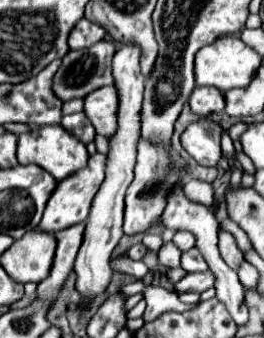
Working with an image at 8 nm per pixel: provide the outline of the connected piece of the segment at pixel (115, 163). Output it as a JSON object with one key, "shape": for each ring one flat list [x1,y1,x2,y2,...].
{"shape":[[123,45,115,57,113,57,113,79,115,79,115,89,119,97,119,107,117,107,117,129,109,137,109,153,107,153,107,167,105,167,105,181,101,189,97,191,89,217,87,217,87,227,85,227,85,237,83,245,79,249,79,255,75,259,75,273,77,273,77,289,81,291,85,301,91,301,95,295,105,291,111,279,111,253,117,247,119,239,123,237,123,199,125,199,125,189,129,187,133,179,133,165,137,157,137,145,141,139,141,121,139,121,139,111,141,111,141,101,143,101,143,87,145,87,145,75,139,71,139,55,141,51,135,45]]}

